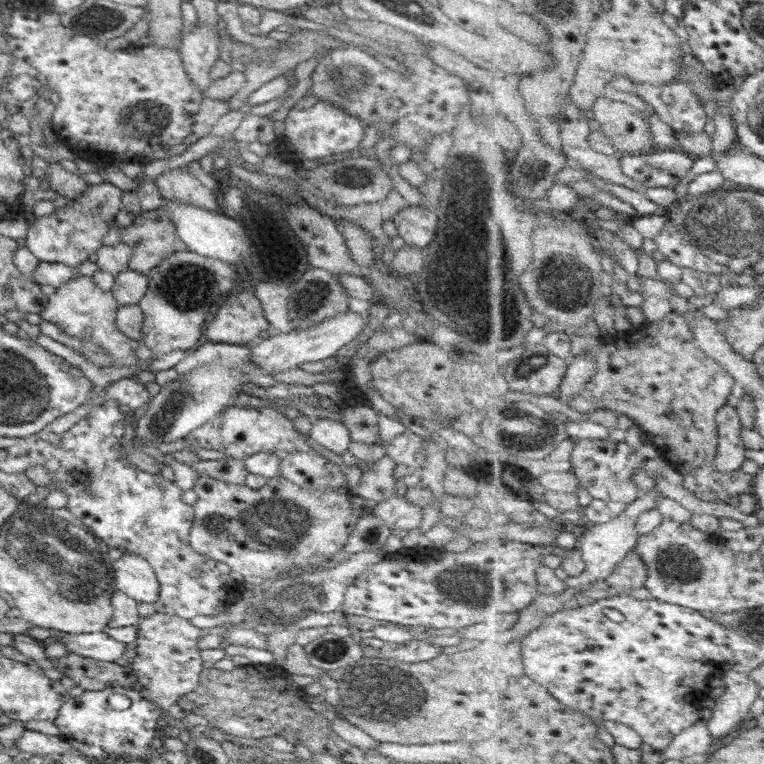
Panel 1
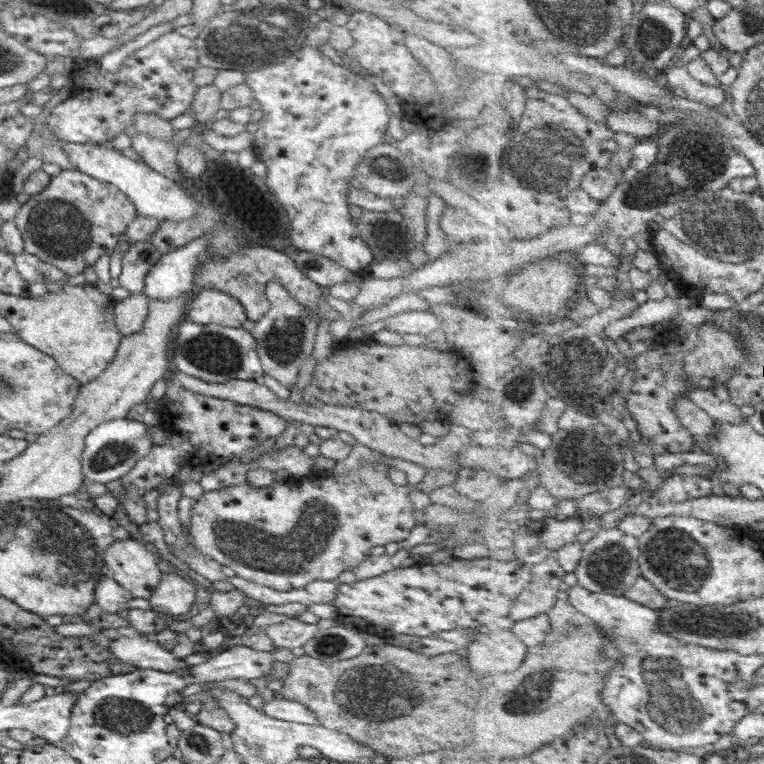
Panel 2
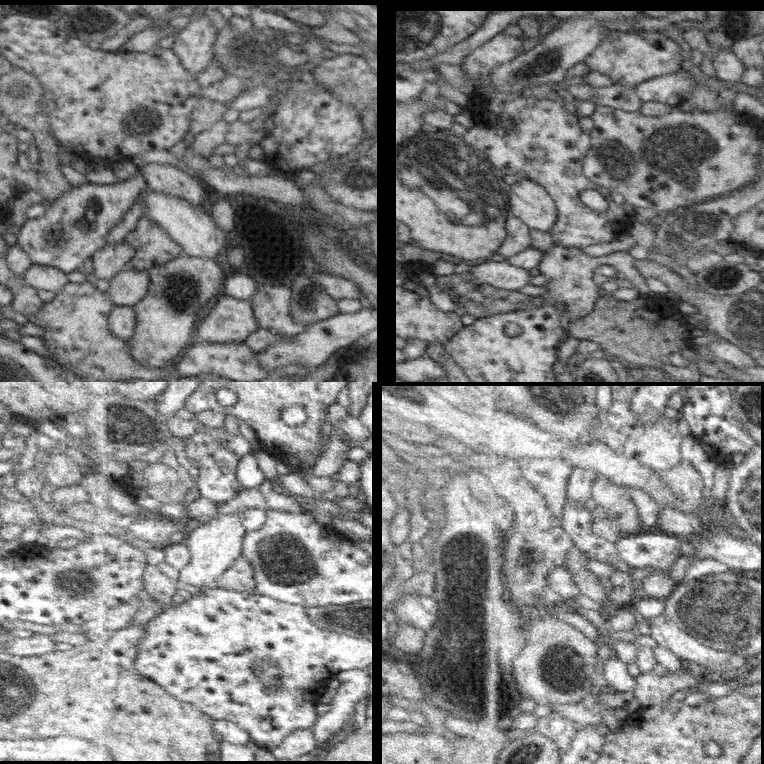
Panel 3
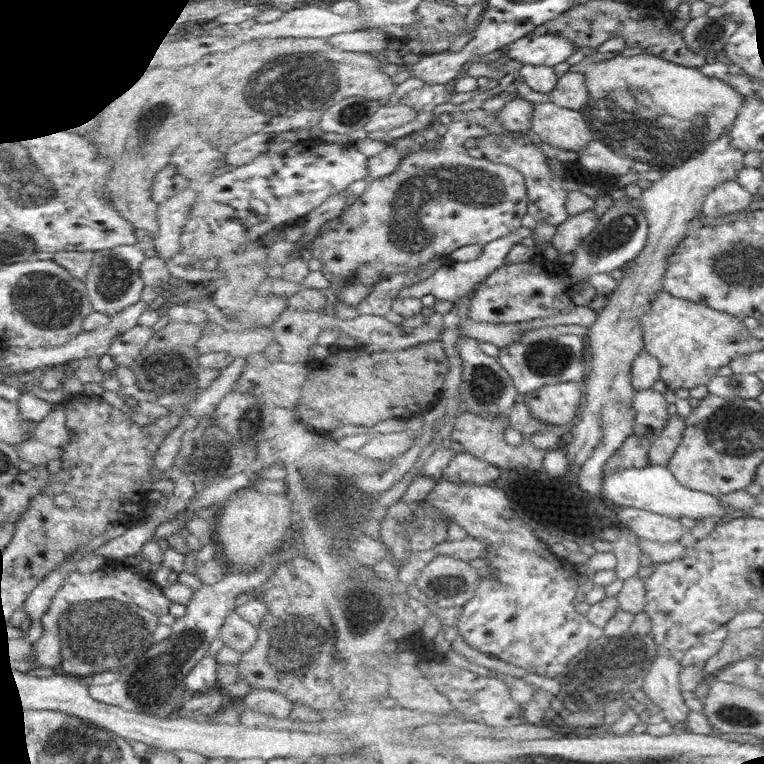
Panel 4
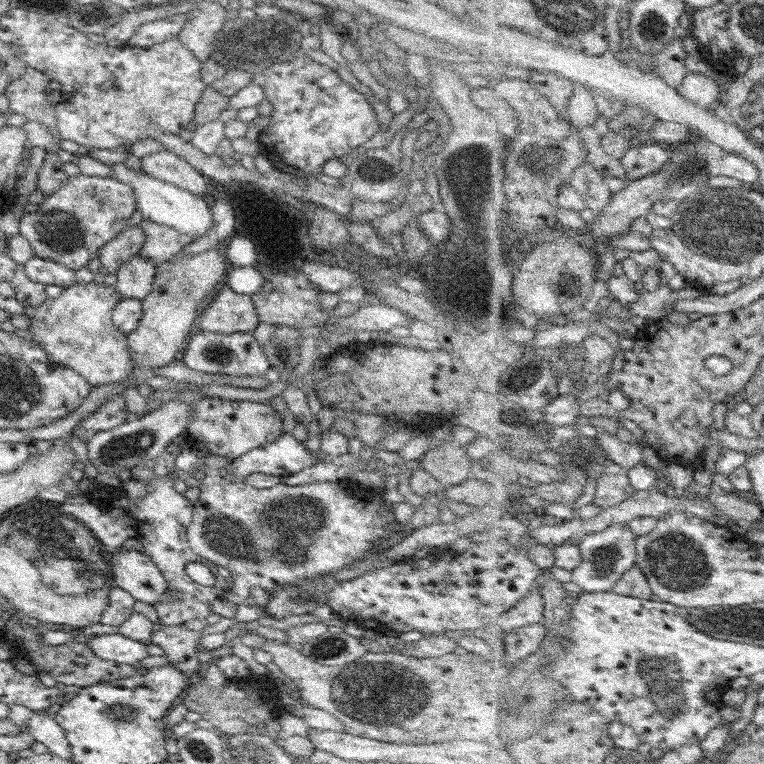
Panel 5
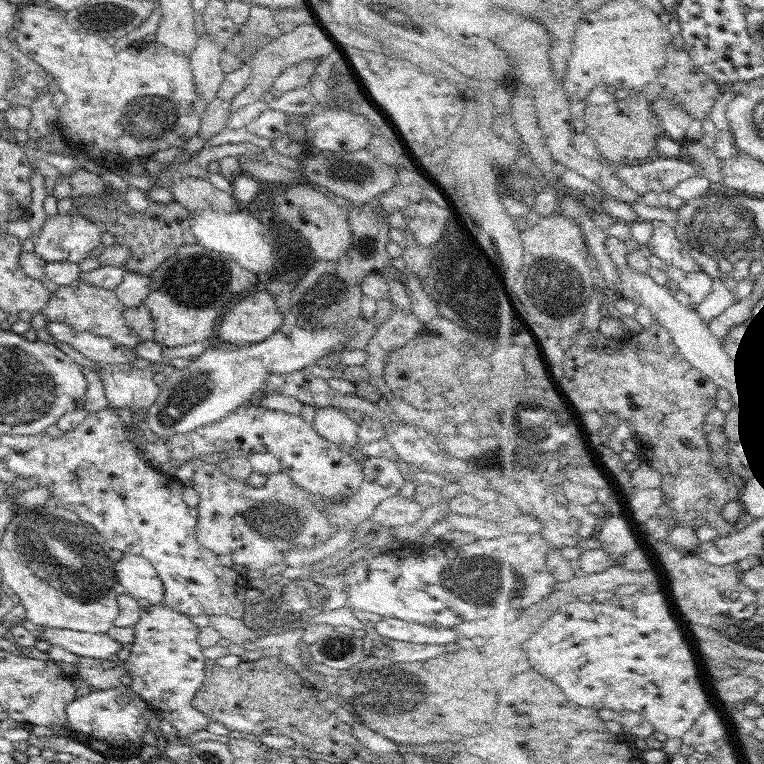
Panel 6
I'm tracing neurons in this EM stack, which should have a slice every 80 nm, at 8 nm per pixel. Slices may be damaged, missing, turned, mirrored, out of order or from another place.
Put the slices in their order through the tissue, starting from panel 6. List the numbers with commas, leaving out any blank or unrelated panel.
6, 1, 3, 5, 4, 2

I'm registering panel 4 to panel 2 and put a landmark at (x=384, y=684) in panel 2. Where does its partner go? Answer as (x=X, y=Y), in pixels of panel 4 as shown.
(x=289, y=95)

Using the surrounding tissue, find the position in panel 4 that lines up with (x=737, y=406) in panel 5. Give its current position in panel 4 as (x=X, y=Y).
(x=36, y=466)

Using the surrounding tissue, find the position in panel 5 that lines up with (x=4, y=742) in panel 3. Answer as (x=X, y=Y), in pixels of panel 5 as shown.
(x=396, y=746)

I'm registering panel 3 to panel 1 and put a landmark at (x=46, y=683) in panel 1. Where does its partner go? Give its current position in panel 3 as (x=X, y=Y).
(x=441, y=311)

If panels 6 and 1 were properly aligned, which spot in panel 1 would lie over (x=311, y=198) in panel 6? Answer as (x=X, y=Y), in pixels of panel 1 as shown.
(x=300, y=205)

